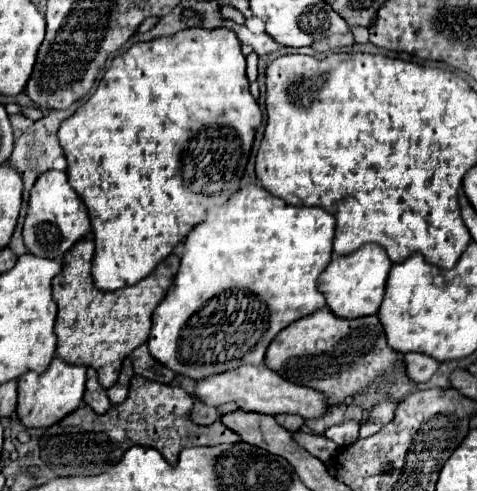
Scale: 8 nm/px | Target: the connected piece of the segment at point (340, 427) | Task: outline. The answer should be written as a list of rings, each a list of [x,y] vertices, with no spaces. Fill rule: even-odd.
[[[347,420],[341,424],[335,424],[325,430],[325,436],[337,442],[339,446],[349,446],[359,438],[359,424],[355,420]]]

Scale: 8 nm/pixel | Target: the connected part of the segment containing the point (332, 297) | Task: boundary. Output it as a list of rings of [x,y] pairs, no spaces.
[[[369,242],[351,254],[335,256],[331,260],[331,264],[319,276],[317,288],[325,294],[327,306],[333,310],[335,316],[359,318],[359,316],[377,314],[377,310],[383,302],[385,284],[387,284],[387,276],[389,276],[391,266],[393,264],[391,264],[387,252],[383,252],[383,248],[379,248],[379,244]]]

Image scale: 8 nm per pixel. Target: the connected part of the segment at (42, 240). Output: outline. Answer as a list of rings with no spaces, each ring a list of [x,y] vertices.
[[[47,170],[43,172],[29,196],[29,210],[23,224],[23,240],[31,254],[63,260],[65,252],[81,238],[85,238],[91,230],[91,220],[87,214],[87,208],[79,194],[71,188],[67,172],[59,170]]]

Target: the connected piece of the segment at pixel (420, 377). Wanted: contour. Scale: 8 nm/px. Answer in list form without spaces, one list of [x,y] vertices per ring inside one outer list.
[[[407,354],[403,360],[407,364],[407,374],[415,382],[427,382],[439,368],[439,362],[427,354]]]

